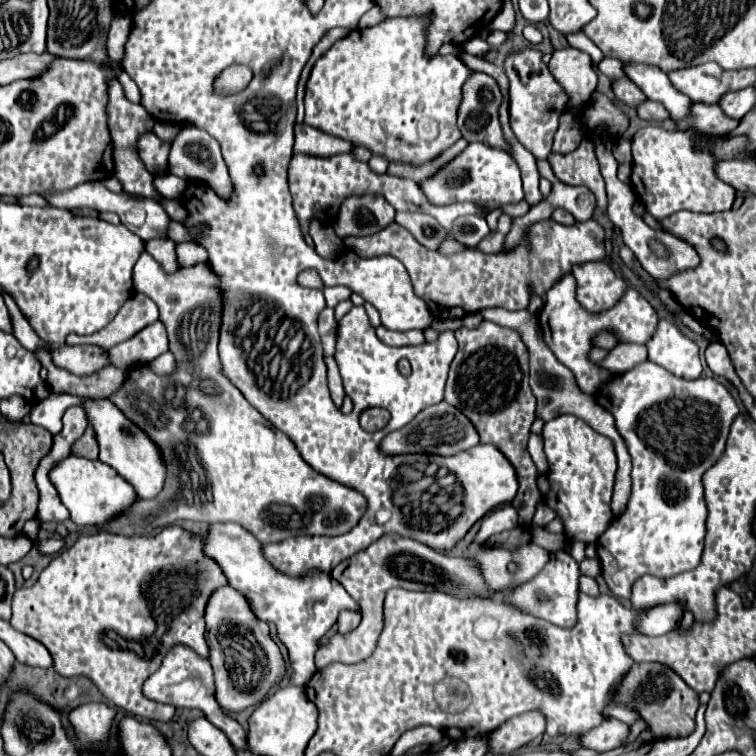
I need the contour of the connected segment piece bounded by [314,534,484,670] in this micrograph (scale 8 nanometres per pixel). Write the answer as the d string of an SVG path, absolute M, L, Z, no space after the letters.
M384 534L382 540L372 542L366 550L354 554L350 560L340 562L332 576L346 588L346 592L362 606L362 622L360 626L346 634L328 638L326 646L320 646L316 652L316 668L326 668L332 662L360 662L368 658L376 646L376 640L382 632L384 616L382 616L382 604L384 596L390 588L408 588L408 590L440 590L448 594L456 594L462 598L468 596L480 596L482 598L482 576L472 564L464 558L452 558L442 552L436 552L428 548L426 544L420 544L410 538L402 538L396 534Z

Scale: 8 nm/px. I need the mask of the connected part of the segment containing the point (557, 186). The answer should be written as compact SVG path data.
M548 160L538 162L538 172L540 172L540 176L544 176L546 180L552 182L552 192L546 199L531 207L524 216L514 219L513 226L506 236L504 250L512 248L512 244L516 244L524 236L526 228L540 220L551 218L552 212L556 208L568 210L576 222L586 222L594 214L594 194L588 188L569 186L556 180Z

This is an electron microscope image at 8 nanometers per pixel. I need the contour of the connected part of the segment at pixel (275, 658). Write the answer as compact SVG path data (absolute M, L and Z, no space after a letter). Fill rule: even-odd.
M230 586L218 588L208 600L206 642L210 648L210 664L216 678L216 700L228 712L242 712L262 702L268 692L282 680L286 672L284 658L276 642L268 634L268 624L258 620L246 598Z

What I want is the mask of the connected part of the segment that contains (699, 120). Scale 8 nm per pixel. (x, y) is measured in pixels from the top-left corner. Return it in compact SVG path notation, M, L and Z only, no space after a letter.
M692 104L690 114L684 120L674 120L678 130L698 130L698 132L706 132L706 134L722 134L722 132L730 132L732 128L738 126L738 120L732 120L728 116L724 116L724 112L720 108L716 108L716 104Z

